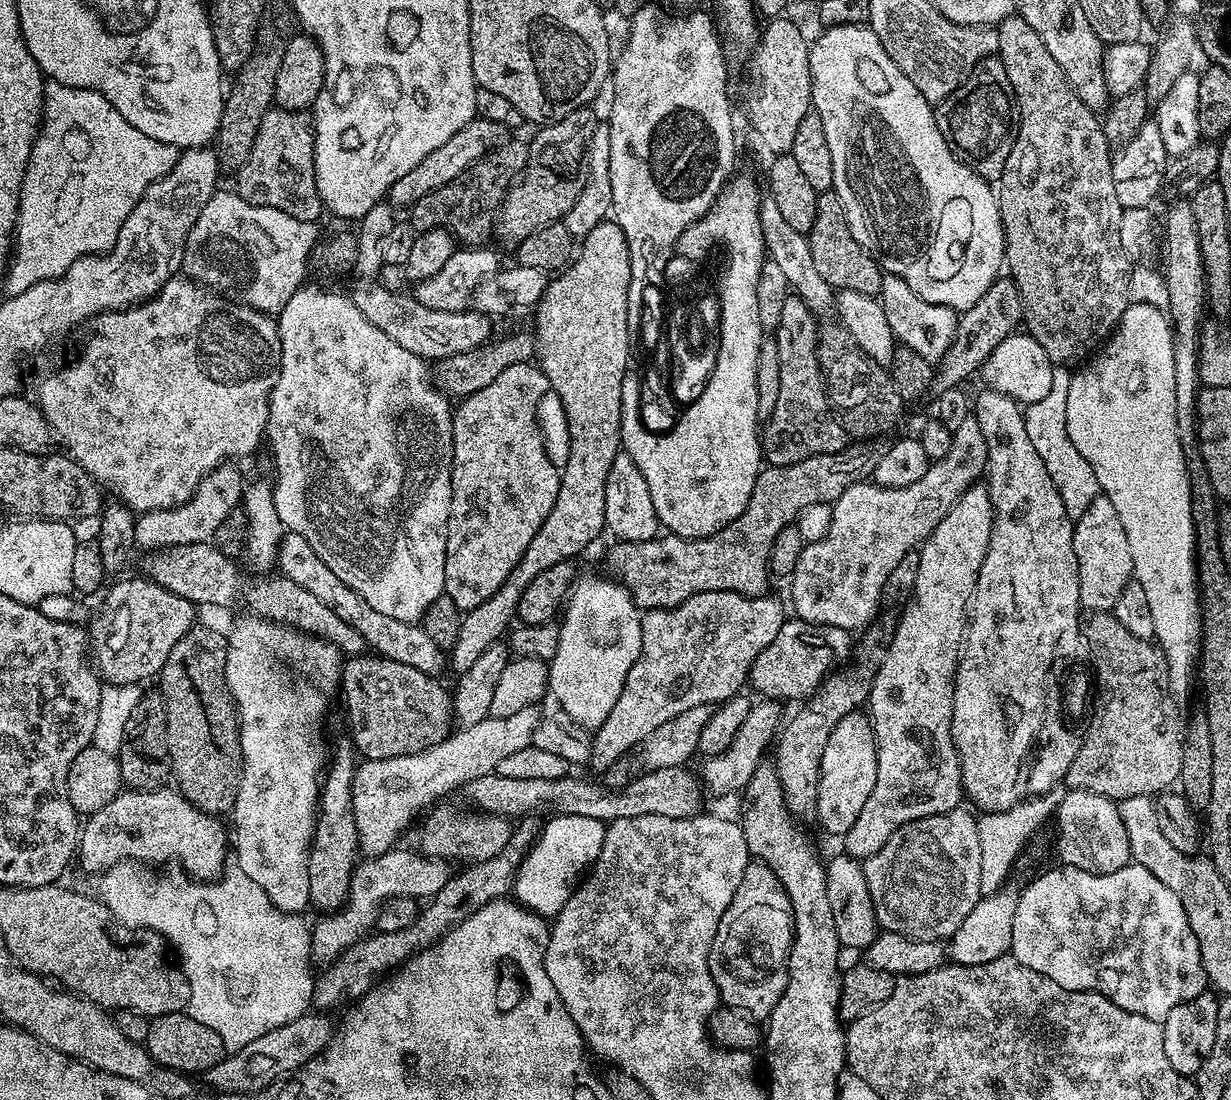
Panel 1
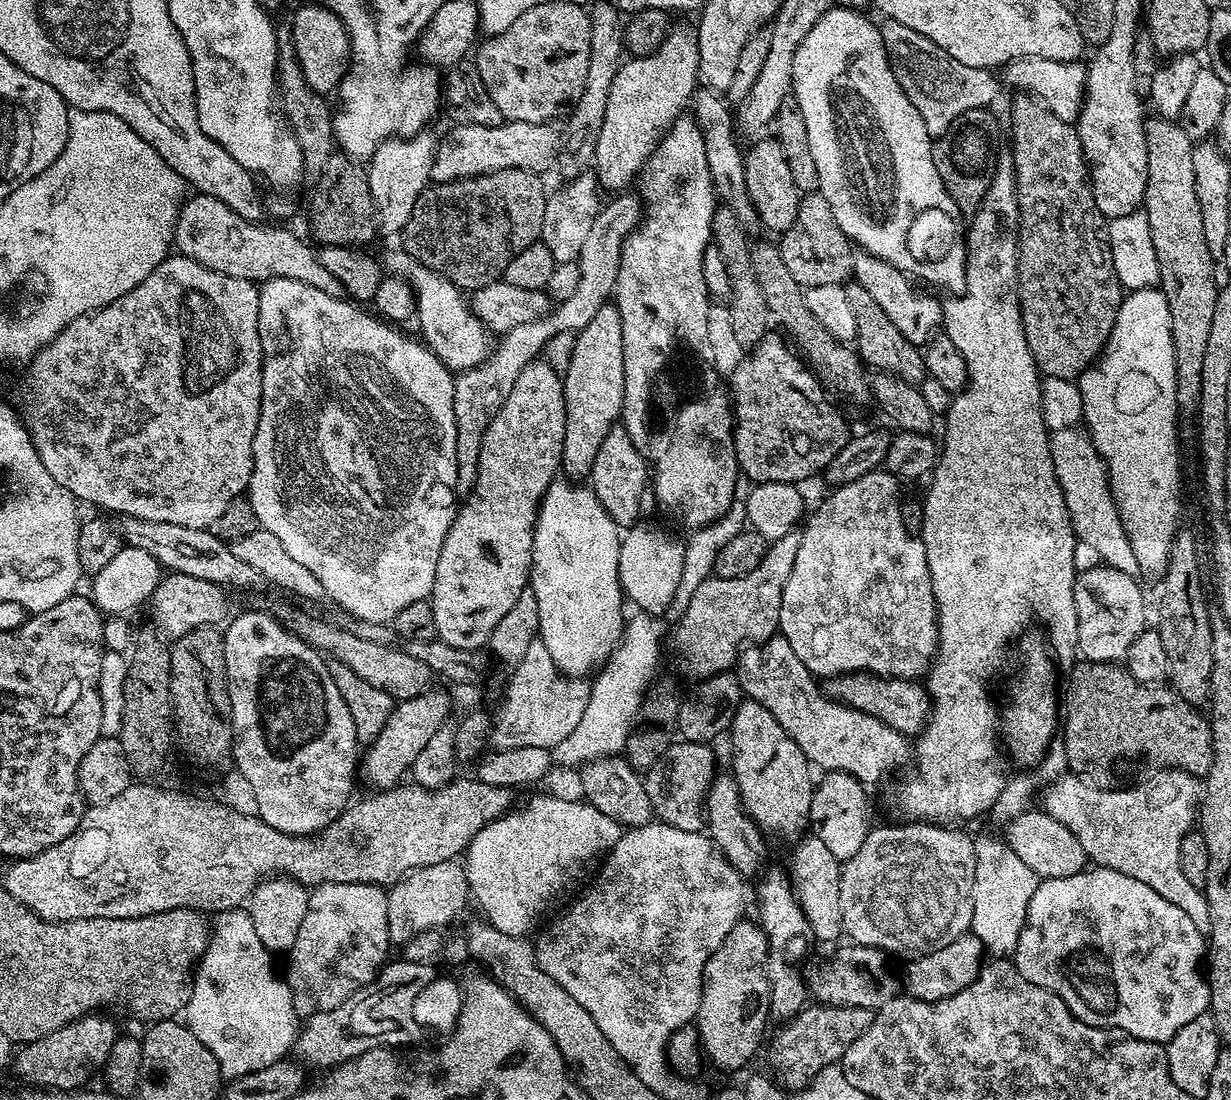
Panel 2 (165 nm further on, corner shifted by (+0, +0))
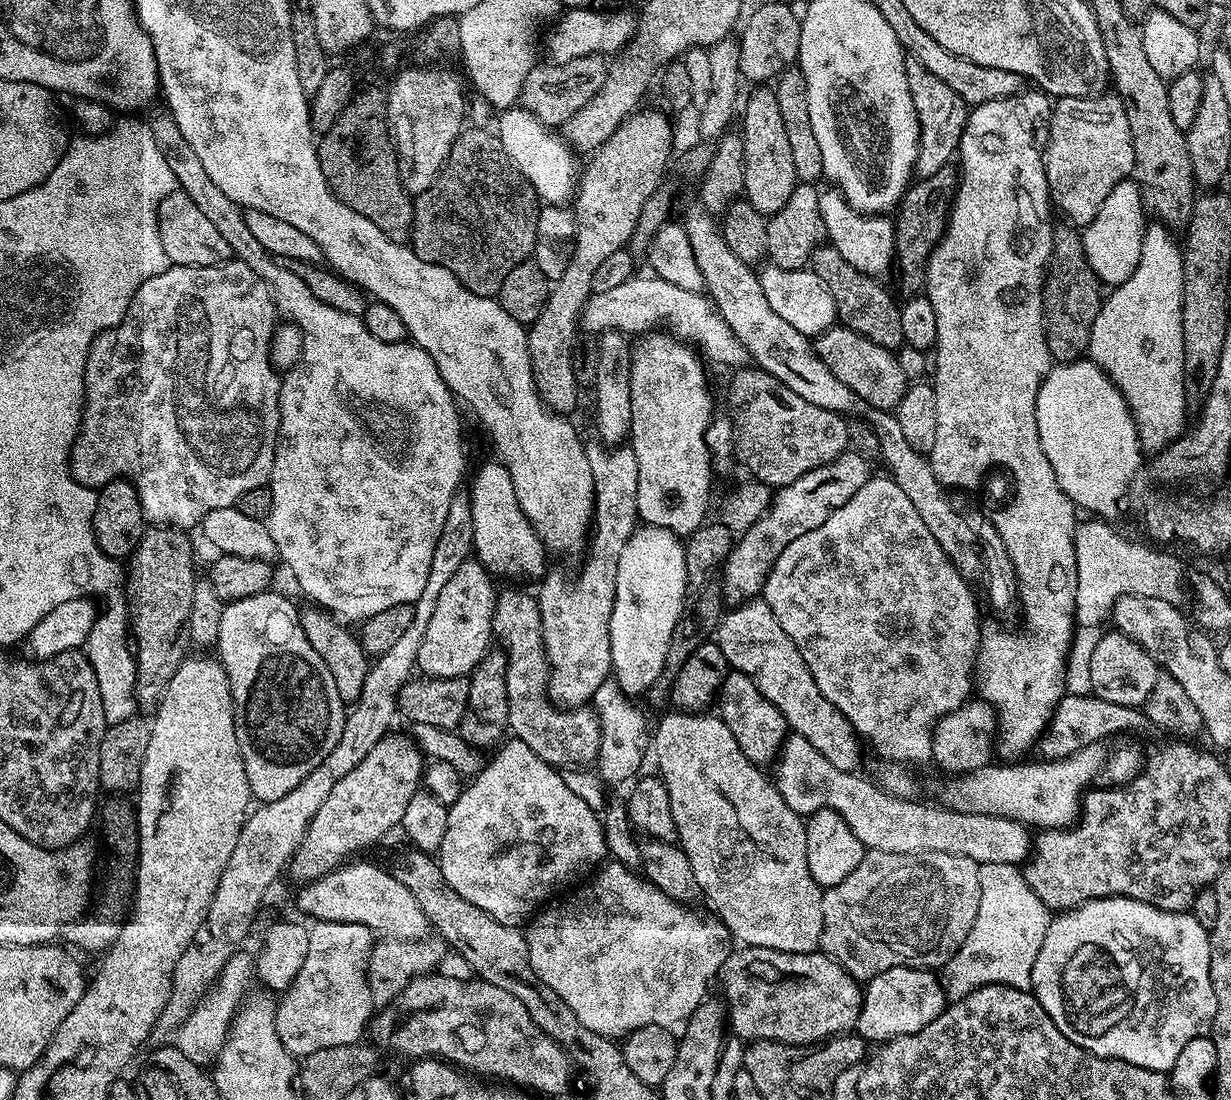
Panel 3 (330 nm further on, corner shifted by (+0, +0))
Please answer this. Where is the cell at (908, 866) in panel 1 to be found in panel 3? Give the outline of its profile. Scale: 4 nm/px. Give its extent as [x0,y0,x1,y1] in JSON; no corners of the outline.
[819,851,978,982]

